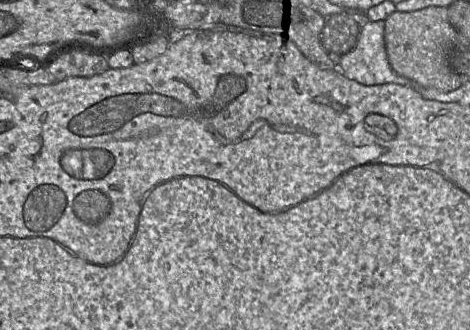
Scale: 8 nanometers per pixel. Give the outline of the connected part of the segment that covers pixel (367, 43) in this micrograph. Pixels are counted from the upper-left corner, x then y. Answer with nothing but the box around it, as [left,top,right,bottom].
[337,19,411,87]

